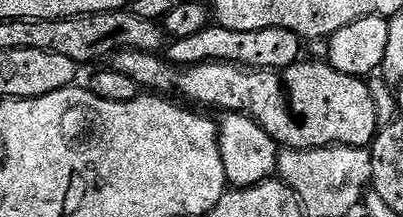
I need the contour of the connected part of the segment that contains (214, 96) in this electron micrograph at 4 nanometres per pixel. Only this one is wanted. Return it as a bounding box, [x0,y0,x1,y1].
[112,50,380,150]

